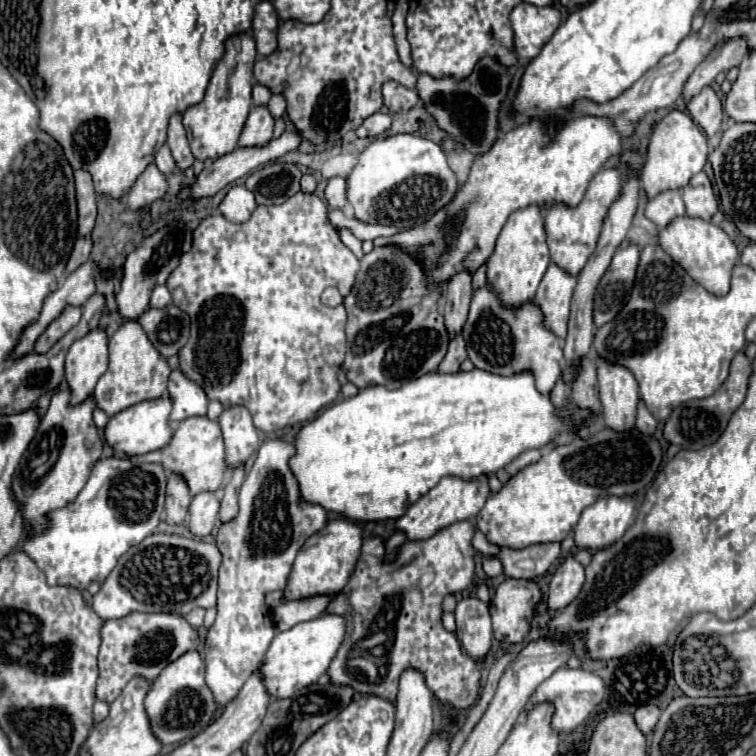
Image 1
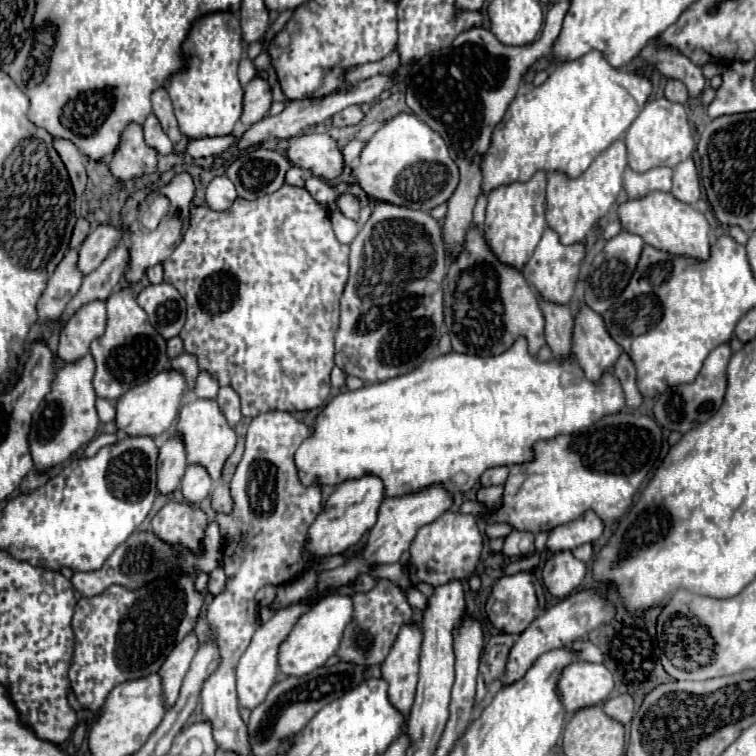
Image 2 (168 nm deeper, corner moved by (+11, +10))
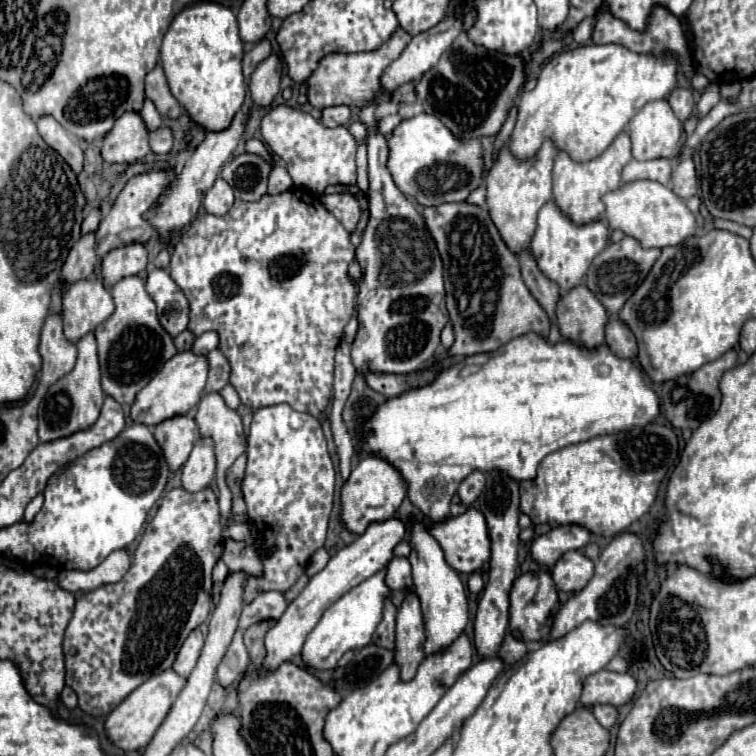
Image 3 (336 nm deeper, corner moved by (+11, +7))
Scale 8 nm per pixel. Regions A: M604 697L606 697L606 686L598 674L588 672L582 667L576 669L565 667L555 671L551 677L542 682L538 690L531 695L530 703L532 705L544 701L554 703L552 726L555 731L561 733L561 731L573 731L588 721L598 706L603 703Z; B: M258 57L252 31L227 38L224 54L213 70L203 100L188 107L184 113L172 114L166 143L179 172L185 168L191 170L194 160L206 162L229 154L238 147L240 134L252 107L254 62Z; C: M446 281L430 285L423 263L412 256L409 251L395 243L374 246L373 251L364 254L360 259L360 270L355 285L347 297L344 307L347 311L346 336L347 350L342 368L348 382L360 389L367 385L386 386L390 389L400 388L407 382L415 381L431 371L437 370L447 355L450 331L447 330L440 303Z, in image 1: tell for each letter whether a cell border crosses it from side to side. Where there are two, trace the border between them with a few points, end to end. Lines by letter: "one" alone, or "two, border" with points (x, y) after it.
A: one
B: two, border (182, 113), (181, 123), (187, 135), (190, 151), (196, 159)
C: one

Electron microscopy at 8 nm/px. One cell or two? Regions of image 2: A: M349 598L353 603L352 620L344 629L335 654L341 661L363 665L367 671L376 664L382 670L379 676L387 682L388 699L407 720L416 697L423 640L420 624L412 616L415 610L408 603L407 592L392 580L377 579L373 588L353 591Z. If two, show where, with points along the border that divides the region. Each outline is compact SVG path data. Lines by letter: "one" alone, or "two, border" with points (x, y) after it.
A: two, border (416, 623), (405, 624), (397, 632), (389, 652), (379, 667)

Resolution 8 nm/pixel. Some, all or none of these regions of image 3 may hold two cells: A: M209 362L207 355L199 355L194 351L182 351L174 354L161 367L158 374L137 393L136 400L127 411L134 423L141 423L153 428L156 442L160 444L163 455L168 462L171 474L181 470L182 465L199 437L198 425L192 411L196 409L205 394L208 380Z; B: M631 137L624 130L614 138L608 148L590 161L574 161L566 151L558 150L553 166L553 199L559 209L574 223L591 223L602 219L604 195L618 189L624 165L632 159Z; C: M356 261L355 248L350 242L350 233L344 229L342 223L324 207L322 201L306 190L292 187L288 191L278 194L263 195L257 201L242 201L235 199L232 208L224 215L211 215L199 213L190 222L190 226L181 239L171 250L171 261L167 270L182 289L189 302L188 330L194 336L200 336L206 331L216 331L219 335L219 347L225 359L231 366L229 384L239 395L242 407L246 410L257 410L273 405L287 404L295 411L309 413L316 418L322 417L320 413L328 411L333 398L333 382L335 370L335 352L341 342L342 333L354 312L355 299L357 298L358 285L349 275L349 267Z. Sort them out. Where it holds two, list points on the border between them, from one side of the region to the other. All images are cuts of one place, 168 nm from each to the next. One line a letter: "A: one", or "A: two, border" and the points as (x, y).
A: two, border (191, 413), (174, 414), (158, 422), (153, 427)
B: one
C: one

